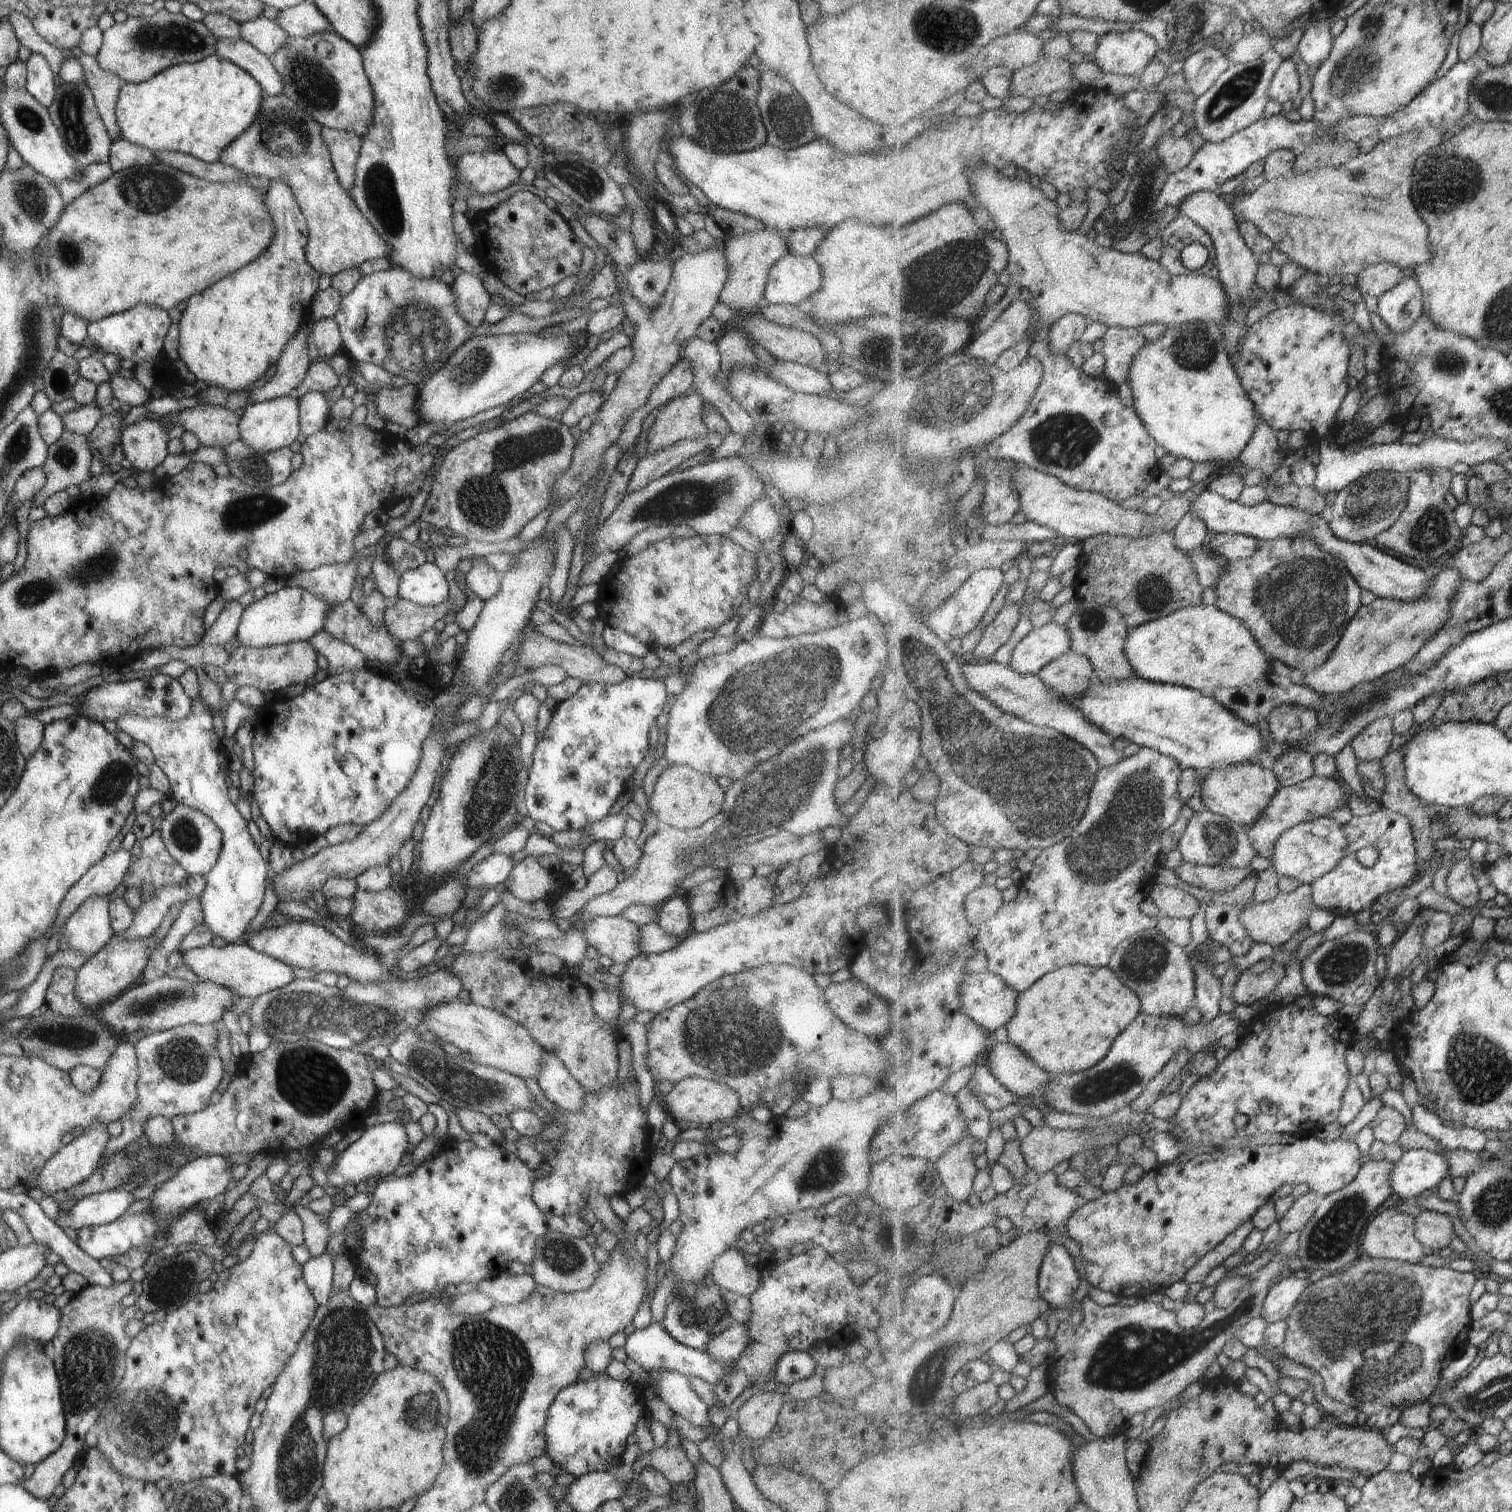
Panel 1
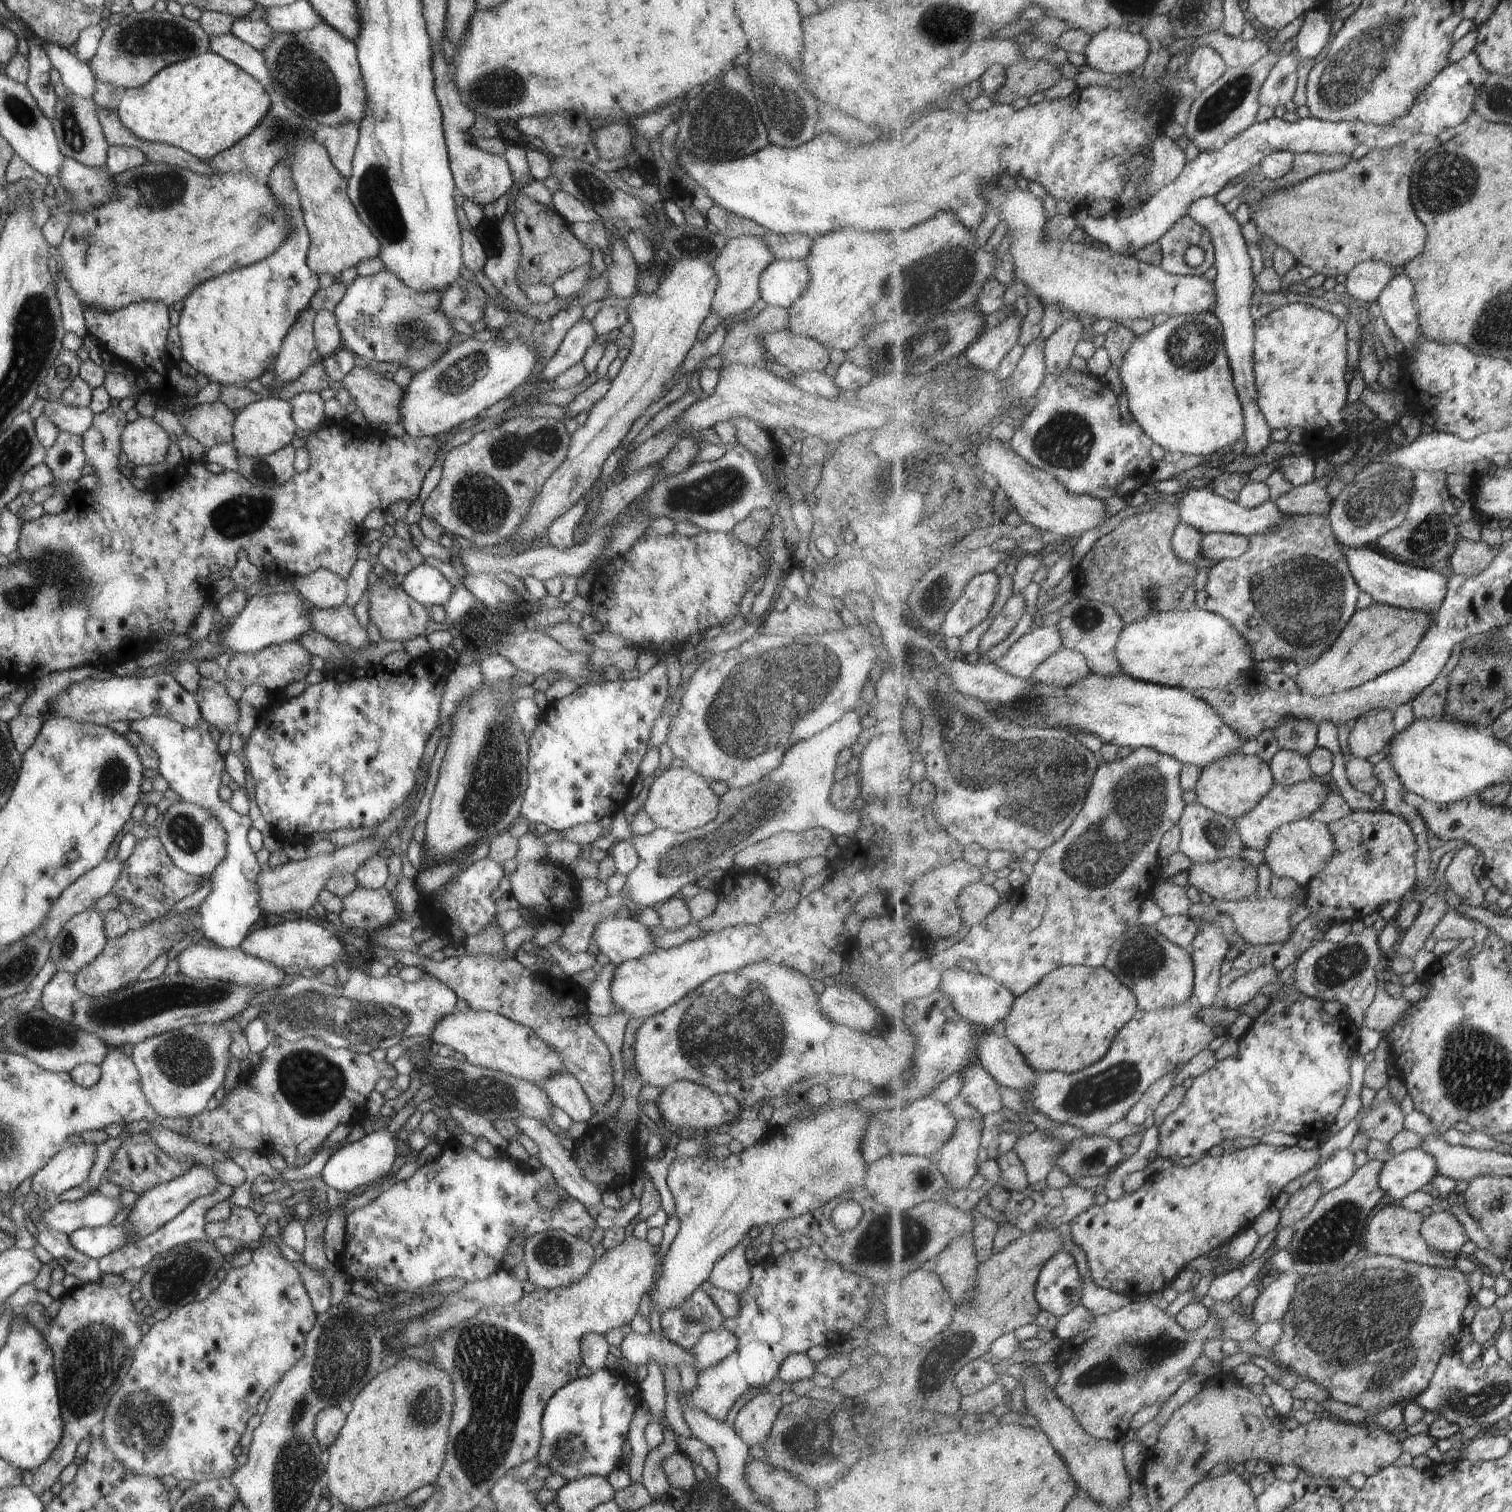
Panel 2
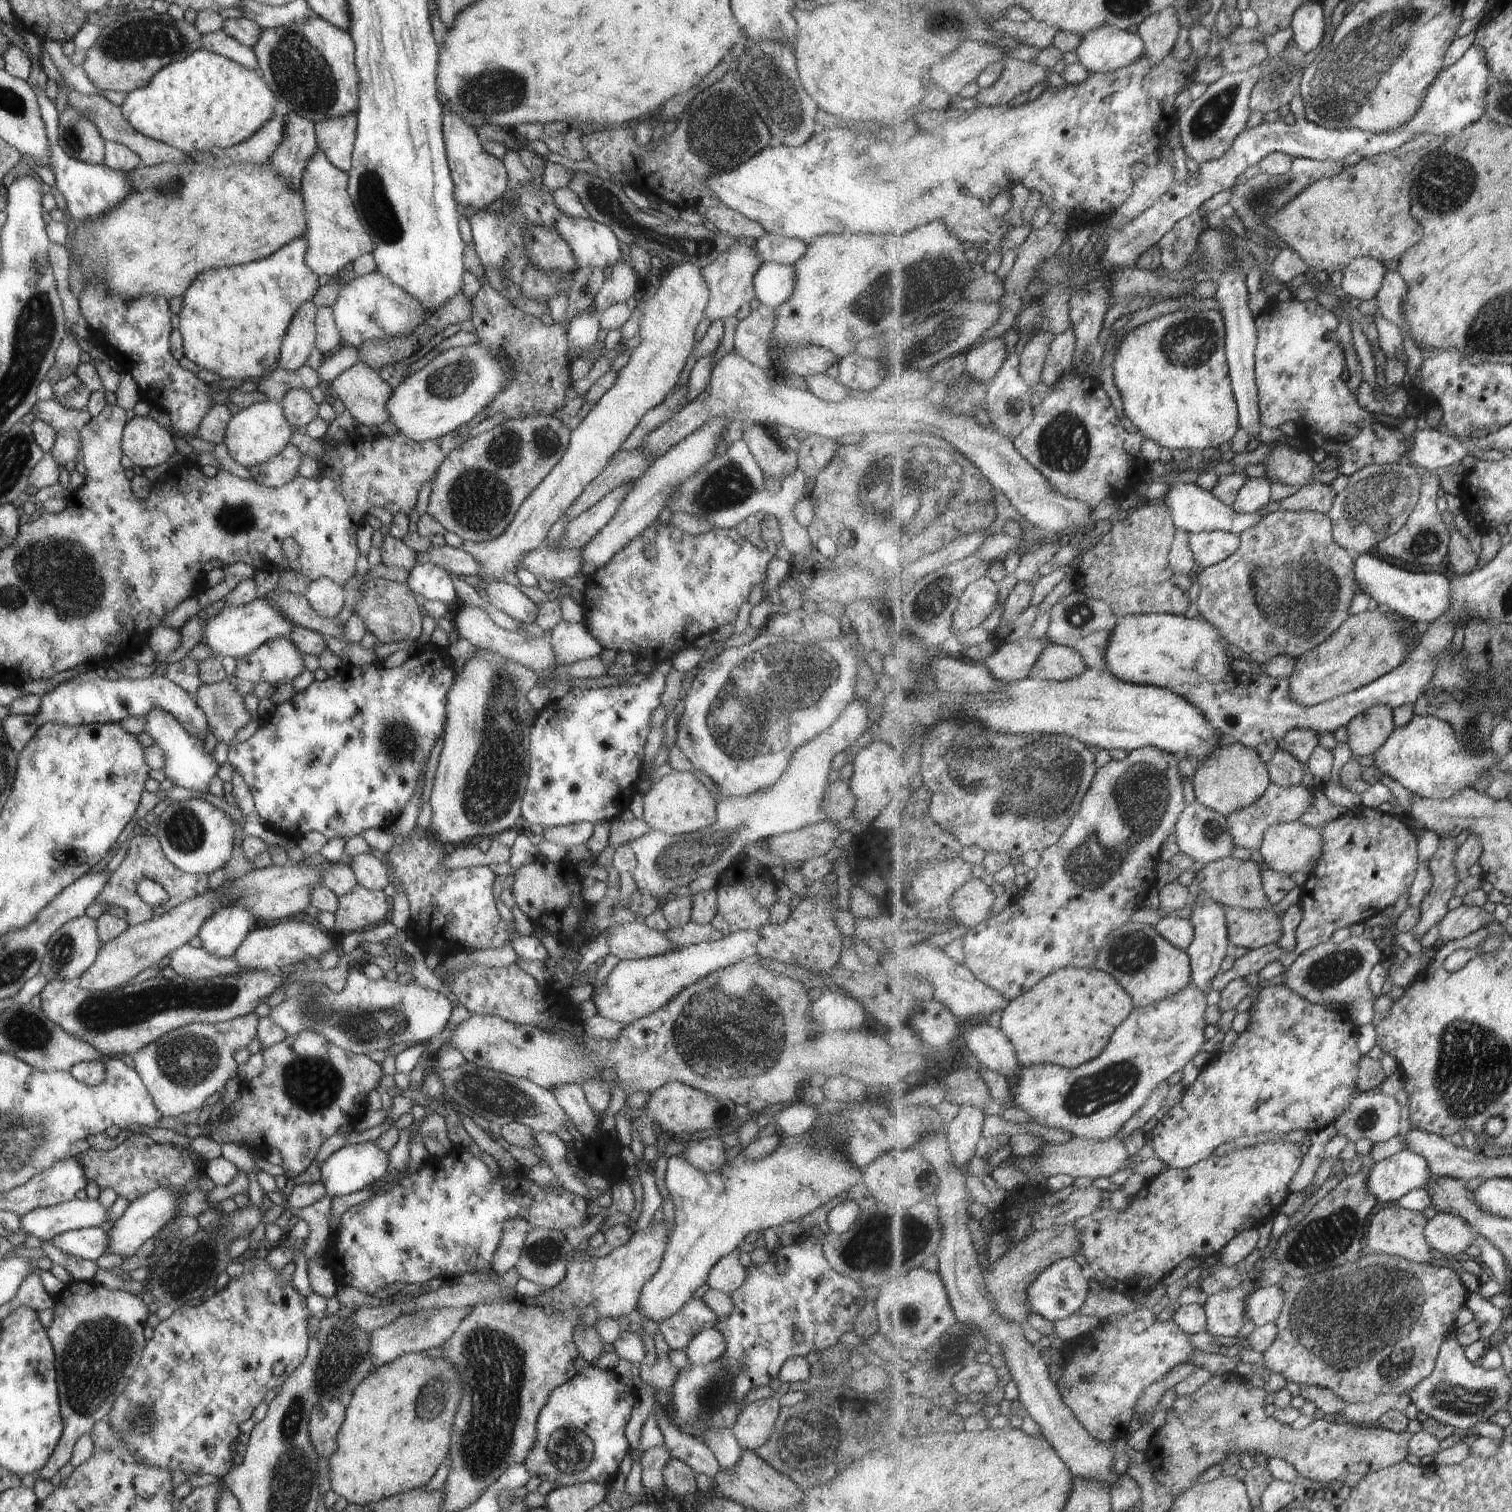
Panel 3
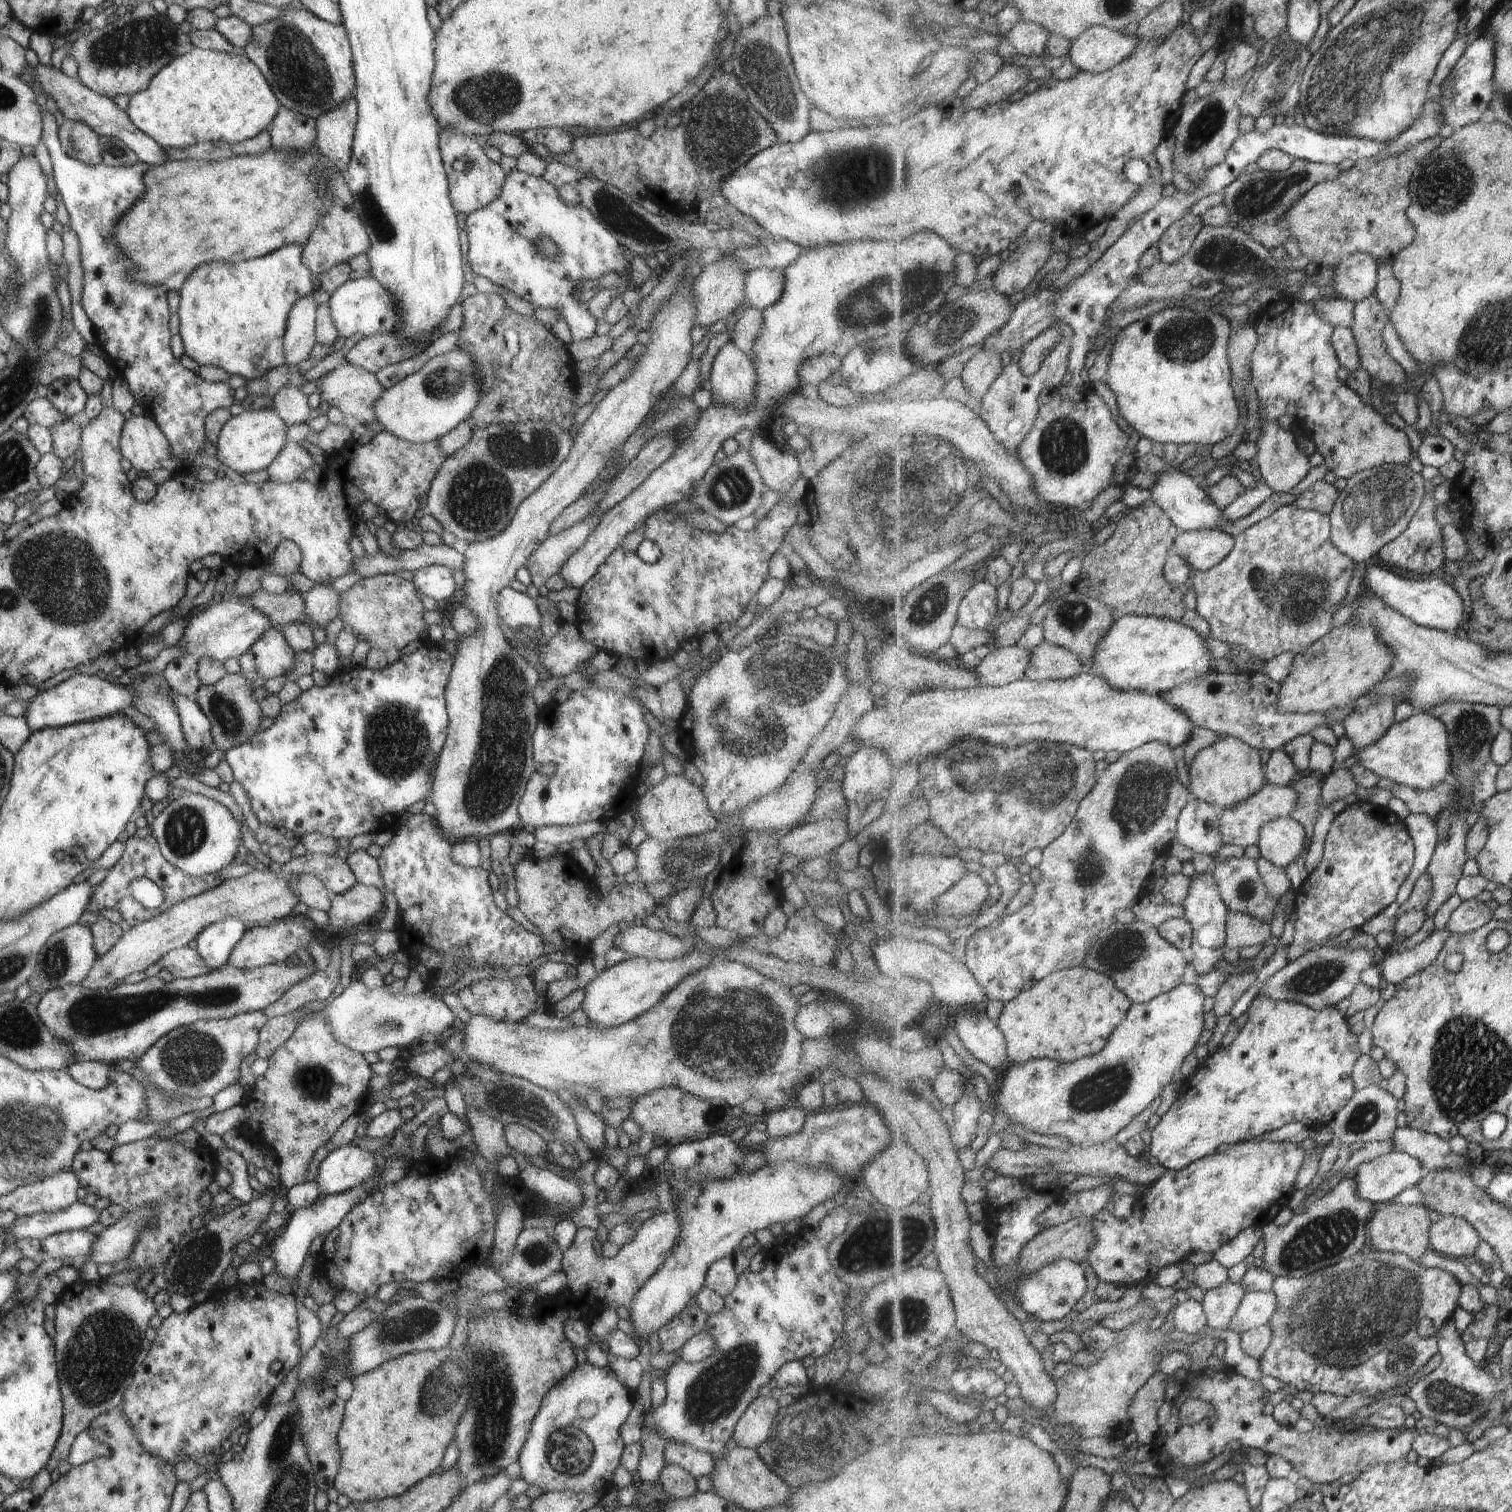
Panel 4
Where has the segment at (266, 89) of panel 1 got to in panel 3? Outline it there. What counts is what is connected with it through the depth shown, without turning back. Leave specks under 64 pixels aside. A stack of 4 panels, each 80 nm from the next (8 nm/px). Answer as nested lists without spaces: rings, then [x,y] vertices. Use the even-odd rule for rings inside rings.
[[[223,31],[202,34],[200,36],[200,45],[209,52],[224,56],[259,73],[252,48],[239,44]]]

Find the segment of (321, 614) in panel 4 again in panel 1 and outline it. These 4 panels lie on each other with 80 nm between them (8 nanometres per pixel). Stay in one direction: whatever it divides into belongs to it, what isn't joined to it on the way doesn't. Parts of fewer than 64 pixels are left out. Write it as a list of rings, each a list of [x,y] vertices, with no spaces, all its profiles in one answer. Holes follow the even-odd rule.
[[[352,559],[345,564],[321,565],[311,571],[299,572],[285,582],[295,582],[295,587],[311,592],[321,600],[340,604],[349,599],[355,585],[358,563]]]

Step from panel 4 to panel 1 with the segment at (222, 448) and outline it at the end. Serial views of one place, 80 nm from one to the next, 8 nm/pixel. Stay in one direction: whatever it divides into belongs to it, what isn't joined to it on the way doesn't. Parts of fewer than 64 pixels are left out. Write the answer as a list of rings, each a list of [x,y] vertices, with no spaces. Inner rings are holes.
[[[287,396],[276,397],[245,406],[243,416],[239,420],[239,439],[254,452],[270,452],[289,447],[300,435],[298,422],[297,399]]]

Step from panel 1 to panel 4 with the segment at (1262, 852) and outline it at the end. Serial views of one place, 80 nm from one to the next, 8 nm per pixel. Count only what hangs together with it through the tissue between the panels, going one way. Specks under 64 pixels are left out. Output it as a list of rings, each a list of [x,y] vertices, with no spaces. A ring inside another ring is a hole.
[[[1267,782],[1265,786],[1246,801],[1234,804],[1221,811],[1220,831],[1224,844],[1235,844],[1243,849],[1247,846],[1257,846],[1260,839],[1260,830],[1270,820],[1289,816],[1298,801],[1298,794],[1295,794],[1291,785],[1276,785]]]

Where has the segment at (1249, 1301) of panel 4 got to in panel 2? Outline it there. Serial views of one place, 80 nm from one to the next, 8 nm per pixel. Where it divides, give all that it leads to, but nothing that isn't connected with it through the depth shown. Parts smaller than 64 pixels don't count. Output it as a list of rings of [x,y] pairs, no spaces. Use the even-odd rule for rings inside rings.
[[[1294,1273],[1272,1276],[1260,1286],[1253,1308],[1253,1320],[1259,1325],[1280,1321],[1293,1300],[1299,1277]]]

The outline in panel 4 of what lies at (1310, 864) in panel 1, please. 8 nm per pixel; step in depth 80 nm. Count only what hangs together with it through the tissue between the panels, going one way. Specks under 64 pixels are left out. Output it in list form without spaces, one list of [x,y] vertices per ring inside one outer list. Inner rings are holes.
[[[1291,815],[1270,820],[1261,827],[1257,846],[1261,856],[1283,869],[1303,854],[1305,826]]]

